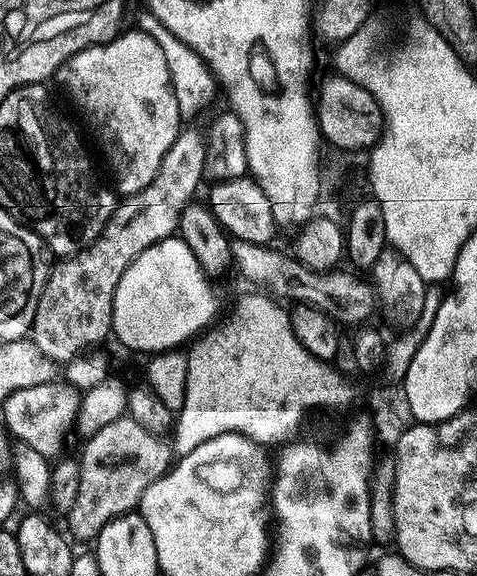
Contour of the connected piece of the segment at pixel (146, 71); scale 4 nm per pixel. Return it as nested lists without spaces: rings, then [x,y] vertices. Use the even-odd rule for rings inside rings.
[[[123,32],[105,45],[81,49],[56,74],[75,107],[94,128],[98,145],[114,172],[117,192],[122,195],[135,193],[152,183],[183,124],[160,43],[144,32],[133,32]]]

